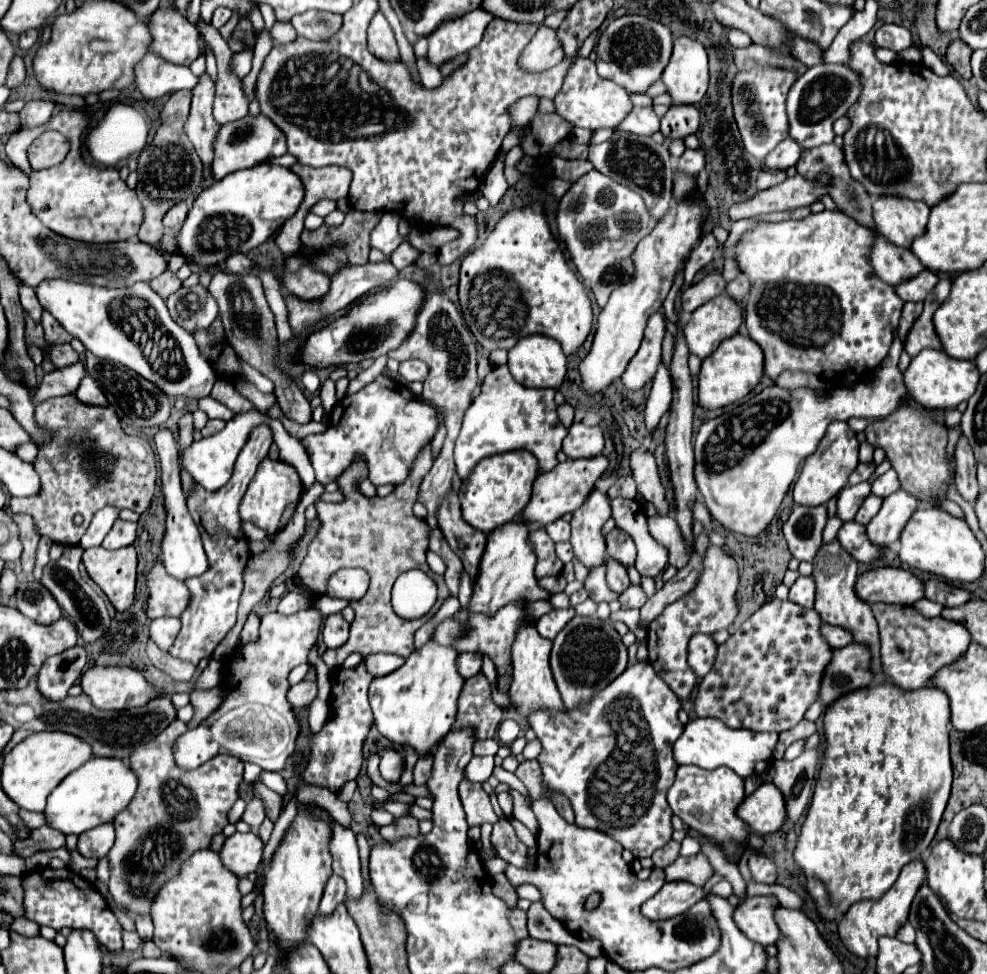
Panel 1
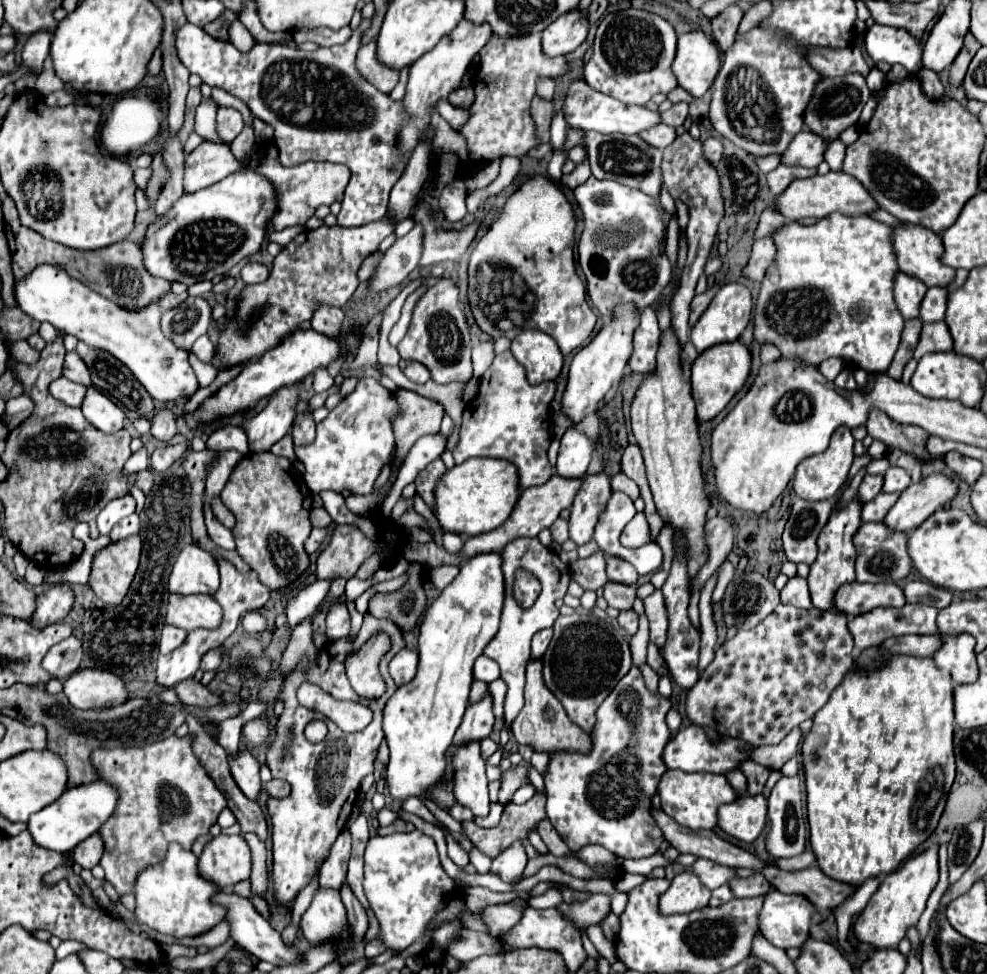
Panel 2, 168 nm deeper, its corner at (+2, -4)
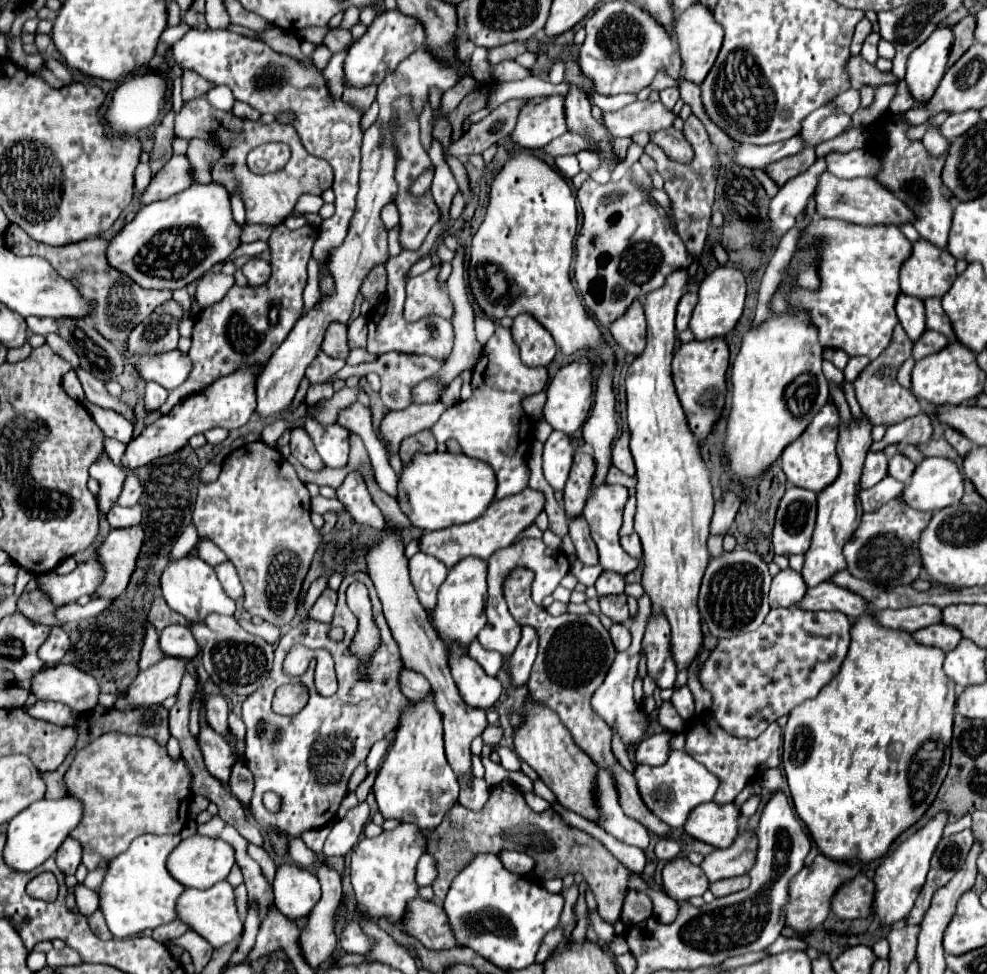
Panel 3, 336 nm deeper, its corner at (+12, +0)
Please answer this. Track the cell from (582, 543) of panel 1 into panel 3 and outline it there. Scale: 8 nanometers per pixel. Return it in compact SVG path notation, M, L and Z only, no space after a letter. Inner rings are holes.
M578 450L574 454L572 470L564 488L564 508L568 512L568 518L580 516L584 510L584 502L590 494L590 482L594 476L594 458L588 450Z

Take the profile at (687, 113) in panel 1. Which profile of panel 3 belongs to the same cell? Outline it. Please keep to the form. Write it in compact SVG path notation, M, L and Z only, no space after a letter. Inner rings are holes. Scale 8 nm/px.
M666 88L666 90L662 90L660 92L660 100L664 102L664 106L666 108L674 108L674 104L678 102L678 98L680 98L680 92L678 92L678 88Z

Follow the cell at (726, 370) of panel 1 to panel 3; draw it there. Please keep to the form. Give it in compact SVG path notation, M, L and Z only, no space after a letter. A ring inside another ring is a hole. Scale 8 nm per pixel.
M710 338L710 340L692 340L688 344L682 344L680 350L674 354L672 362L672 382L676 388L676 394L680 398L680 404L686 412L688 426L692 428L692 434L698 438L698 442L704 442L708 434L714 430L716 422L720 420L724 412L726 402L726 370L730 364L730 352L722 338Z

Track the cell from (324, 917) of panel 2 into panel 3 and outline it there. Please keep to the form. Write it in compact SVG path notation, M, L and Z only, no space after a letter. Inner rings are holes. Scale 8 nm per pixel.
M288 860L278 866L272 886L276 908L288 918L308 916L320 900L320 882L312 870Z

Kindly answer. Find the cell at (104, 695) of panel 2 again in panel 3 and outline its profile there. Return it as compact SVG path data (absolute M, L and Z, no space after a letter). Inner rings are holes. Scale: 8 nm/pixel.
M56 664L42 668L32 676L32 688L38 700L68 704L76 712L88 712L98 704L98 682L76 666Z

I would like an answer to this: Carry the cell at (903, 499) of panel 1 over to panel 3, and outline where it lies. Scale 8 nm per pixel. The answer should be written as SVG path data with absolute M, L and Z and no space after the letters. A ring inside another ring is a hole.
M926 458L906 484L904 500L916 510L936 512L958 504L964 496L964 478L952 458Z

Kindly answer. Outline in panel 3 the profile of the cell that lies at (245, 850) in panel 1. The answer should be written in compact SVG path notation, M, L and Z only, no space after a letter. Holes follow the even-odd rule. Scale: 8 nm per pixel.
M200 834L184 838L176 846L176 850L172 850L172 854L168 856L168 872L172 872L172 878L176 878L186 888L198 890L208 890L216 882L224 880L232 866L234 866L234 848L224 840L214 840Z

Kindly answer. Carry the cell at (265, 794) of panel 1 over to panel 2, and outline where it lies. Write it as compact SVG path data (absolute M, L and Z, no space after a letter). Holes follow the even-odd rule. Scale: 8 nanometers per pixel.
M242 750L238 754L238 758L230 758L230 770L232 770L232 776L234 776L236 784L240 786L240 790L248 798L258 800L258 796L262 792L258 760L248 750Z

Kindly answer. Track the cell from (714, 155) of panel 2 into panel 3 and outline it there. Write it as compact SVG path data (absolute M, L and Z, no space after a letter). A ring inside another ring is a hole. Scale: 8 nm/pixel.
M798 136L786 142L770 144L770 146L752 146L752 144L740 144L736 164L746 168L764 168L774 160L782 160L784 156L796 154L804 148L804 142L800 142Z

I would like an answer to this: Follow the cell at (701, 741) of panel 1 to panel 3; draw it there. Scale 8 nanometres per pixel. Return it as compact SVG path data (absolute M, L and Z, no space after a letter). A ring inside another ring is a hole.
M660 732L656 736L644 738L634 750L634 762L646 766L662 766L670 754L668 740L672 738L670 732Z

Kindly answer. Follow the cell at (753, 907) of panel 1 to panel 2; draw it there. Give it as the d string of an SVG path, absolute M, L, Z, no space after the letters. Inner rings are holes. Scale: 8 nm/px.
M772 890L764 896L758 926L762 936L778 948L798 948L810 934L810 924L820 922L820 914L802 896Z

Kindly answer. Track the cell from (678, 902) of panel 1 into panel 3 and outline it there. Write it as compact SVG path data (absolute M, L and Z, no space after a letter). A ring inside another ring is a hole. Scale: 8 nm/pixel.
M674 858L666 862L662 870L662 884L670 898L684 902L692 896L702 896L708 890L708 878L700 866L688 862L688 858Z

